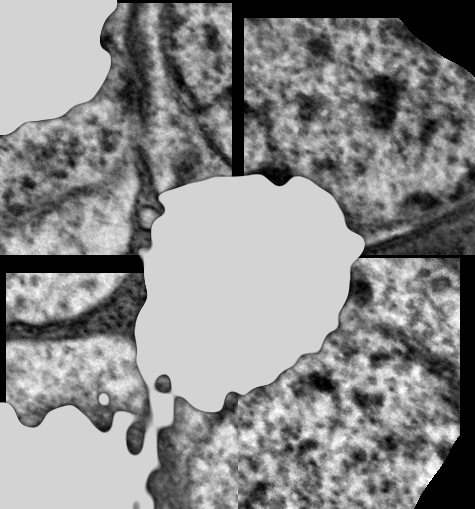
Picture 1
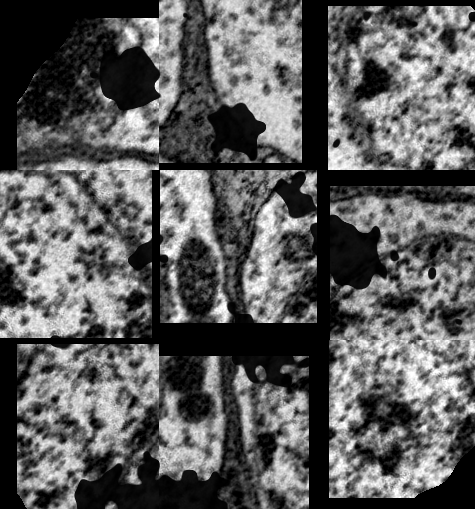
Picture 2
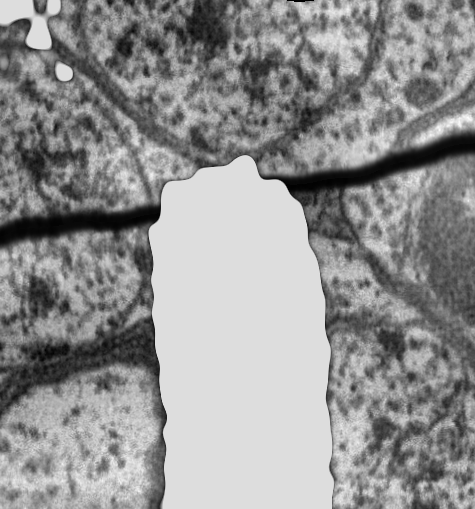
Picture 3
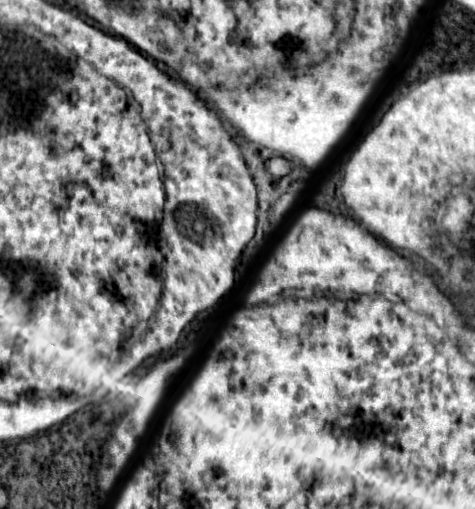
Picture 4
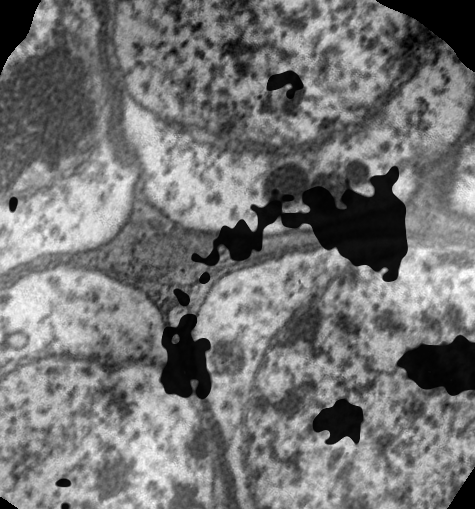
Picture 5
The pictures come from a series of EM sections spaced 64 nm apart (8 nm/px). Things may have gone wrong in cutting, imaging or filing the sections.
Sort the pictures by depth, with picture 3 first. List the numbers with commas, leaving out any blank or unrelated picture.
3, 5, 1, 2, 4

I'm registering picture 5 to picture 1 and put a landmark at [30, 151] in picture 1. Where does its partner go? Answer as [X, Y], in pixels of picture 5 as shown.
[85, 422]

